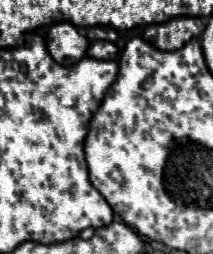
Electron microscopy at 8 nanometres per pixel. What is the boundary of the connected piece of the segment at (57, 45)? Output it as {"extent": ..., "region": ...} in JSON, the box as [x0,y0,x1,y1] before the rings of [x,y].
{"extent":[47,23,87,63],"region":[[[55,23],[47,31],[47,51],[57,63],[83,59],[87,47],[87,37],[83,37],[71,23]]]}

